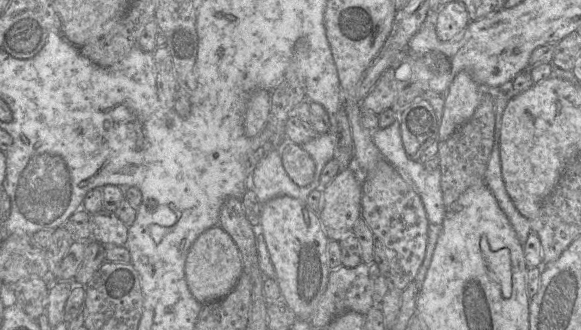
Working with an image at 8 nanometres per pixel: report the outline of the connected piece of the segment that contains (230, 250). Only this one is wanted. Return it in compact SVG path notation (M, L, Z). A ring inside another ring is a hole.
M213 226L198 236L186 259L185 275L190 292L200 303L213 302L227 296L243 272L240 251L232 237L220 226Z

